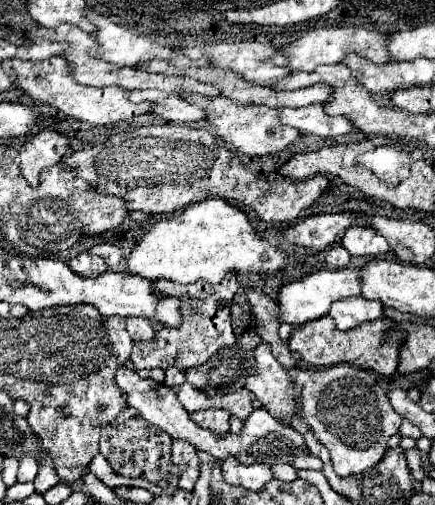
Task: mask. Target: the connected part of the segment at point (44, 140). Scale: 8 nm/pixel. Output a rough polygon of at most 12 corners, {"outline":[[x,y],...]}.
{"outline":[[55,128],[33,134],[19,150],[21,172],[39,186],[39,172],[71,152]]}

